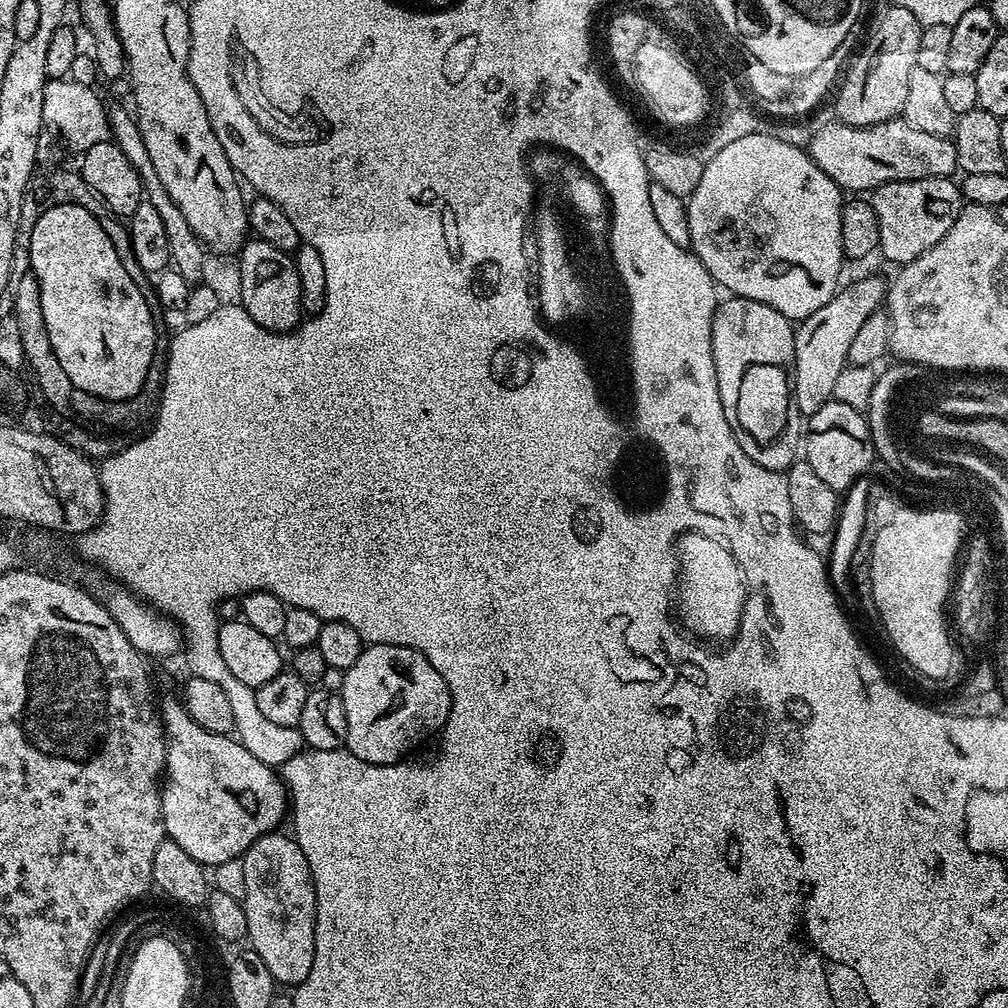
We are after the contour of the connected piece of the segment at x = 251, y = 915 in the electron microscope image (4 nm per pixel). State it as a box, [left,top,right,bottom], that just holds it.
[242,830,316,986]

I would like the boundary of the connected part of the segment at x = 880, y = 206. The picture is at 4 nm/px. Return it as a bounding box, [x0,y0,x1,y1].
[870,176,962,266]

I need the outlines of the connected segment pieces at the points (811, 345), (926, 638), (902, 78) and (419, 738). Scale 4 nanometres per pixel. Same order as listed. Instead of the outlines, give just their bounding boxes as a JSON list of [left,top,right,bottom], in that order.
[[794,276,886,418],[870,506,966,676],[835,2,921,128],[340,644,452,764]]

